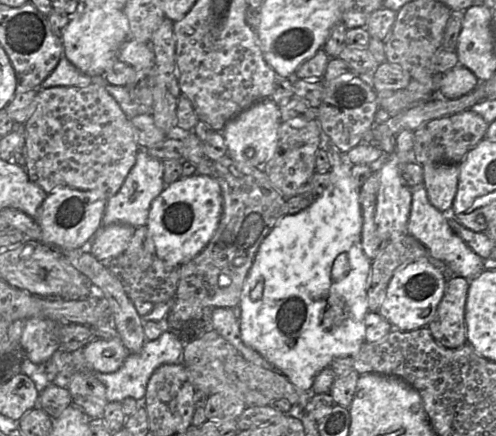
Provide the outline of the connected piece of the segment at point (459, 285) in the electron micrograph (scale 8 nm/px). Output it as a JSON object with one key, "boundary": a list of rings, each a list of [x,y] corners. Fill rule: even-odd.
{"boundary":[[[461,276],[448,278],[436,314],[426,325],[443,347],[457,348],[467,343],[464,316],[469,282]]]}

